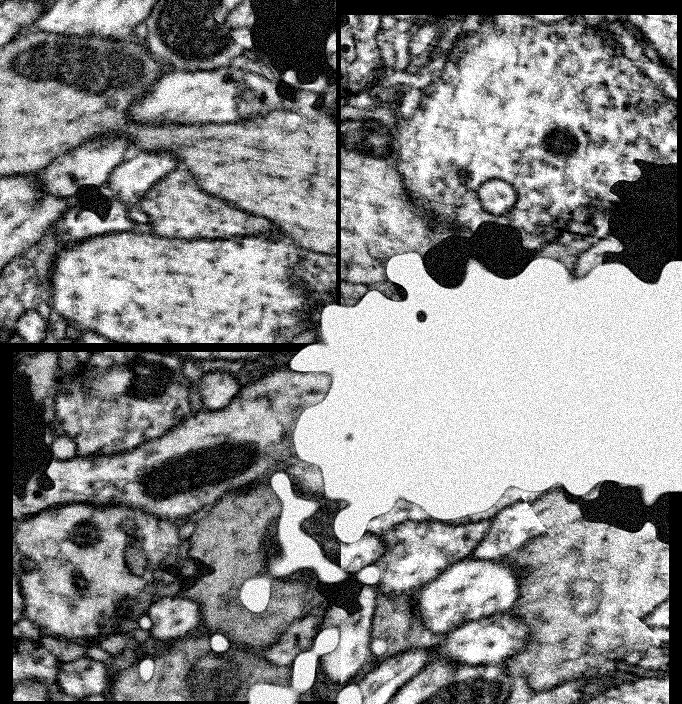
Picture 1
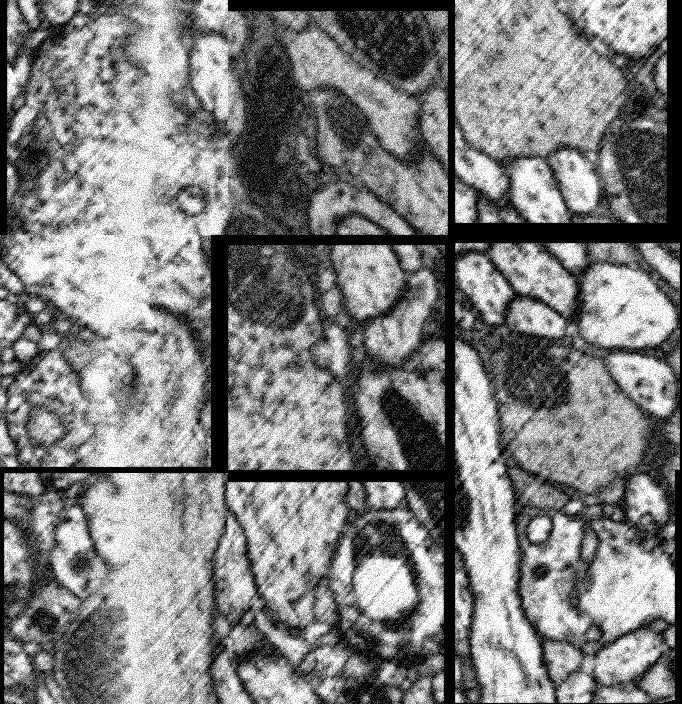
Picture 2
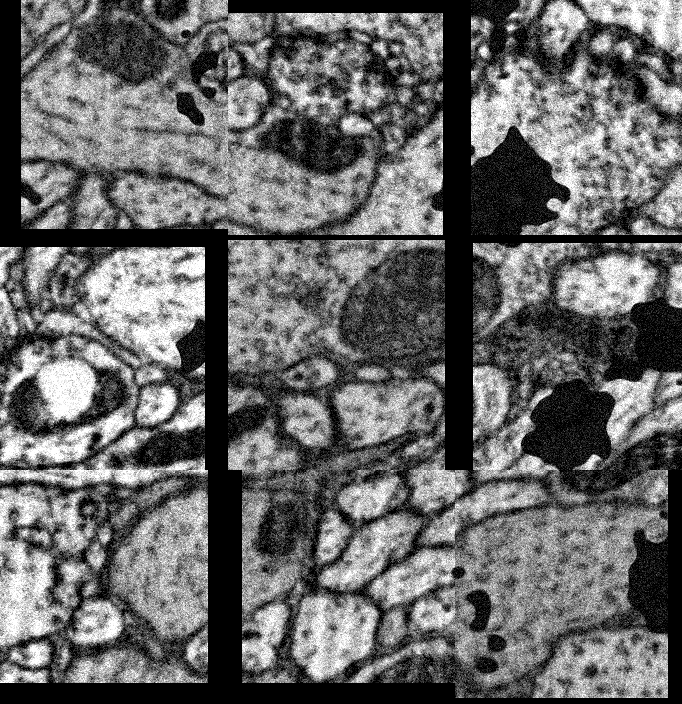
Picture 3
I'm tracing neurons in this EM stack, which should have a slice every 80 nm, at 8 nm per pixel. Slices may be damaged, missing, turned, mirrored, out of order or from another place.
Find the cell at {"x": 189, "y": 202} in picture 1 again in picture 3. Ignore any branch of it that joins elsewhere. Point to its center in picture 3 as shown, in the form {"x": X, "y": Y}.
{"x": 155, "y": 203}

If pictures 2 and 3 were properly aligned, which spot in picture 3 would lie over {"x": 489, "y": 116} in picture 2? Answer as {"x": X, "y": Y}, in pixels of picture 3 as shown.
{"x": 498, "y": 545}

